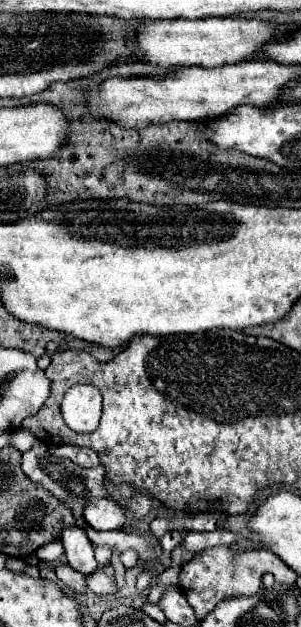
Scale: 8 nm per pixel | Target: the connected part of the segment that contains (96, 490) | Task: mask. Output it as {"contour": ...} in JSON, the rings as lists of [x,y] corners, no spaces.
{"contour":[[[37,443],[31,451],[23,453],[23,465],[21,465],[21,469],[23,469],[23,473],[33,483],[41,483],[45,489],[49,489],[51,493],[55,493],[57,497],[61,497],[61,501],[65,501],[73,509],[75,517],[79,517],[83,513],[83,505],[85,505],[87,497],[111,497],[109,491],[103,485],[103,481],[105,481],[105,469],[101,469],[101,465],[93,467],[93,469],[83,469],[83,467],[75,465],[69,459],[51,455],[49,449],[43,443]]]}

